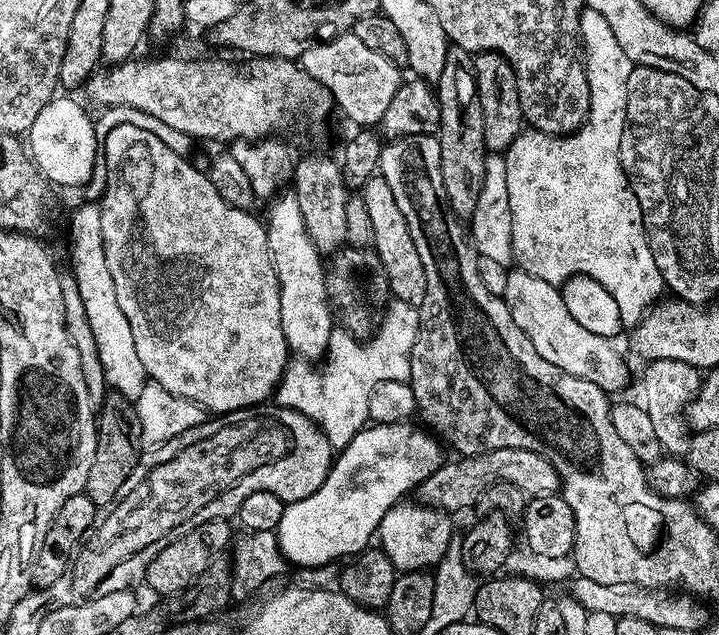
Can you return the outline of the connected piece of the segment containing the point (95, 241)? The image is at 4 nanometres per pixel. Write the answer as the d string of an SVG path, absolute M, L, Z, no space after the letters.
M97 203L80 205L70 216L70 250L72 273L80 296L85 302L88 324L94 336L97 354L103 368L104 379L113 390L129 400L136 400L148 382L145 366L139 361L130 322L118 303L114 280L106 263L105 244L102 242L101 210Z

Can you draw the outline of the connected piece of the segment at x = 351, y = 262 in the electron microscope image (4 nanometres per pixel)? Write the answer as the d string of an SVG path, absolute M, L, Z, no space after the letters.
M345 246L327 261L324 282L328 291L328 302L332 306L335 319L357 338L368 338L377 331L380 311L390 300L388 275L375 251L369 248Z

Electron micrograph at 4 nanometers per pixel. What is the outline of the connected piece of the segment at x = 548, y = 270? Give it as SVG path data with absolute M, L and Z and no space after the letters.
M587 6L580 11L580 38L582 45L582 59L584 61L584 73L590 86L590 110L588 117L584 119L584 125L577 132L571 132L569 136L547 136L545 132L535 130L524 130L518 138L503 153L503 161L506 168L506 194L509 196L510 213L513 218L513 246L512 254L519 271L529 272L542 282L550 282L557 286L563 286L572 276L589 276L594 278L604 288L605 293L612 297L613 305L620 312L620 322L625 329L631 330L644 319L649 308L653 307L661 299L666 285L658 266L654 262L654 254L650 250L648 235L642 222L642 206L638 206L638 198L634 198L634 190L630 190L630 182L622 170L620 161L620 143L624 133L624 123L626 122L626 82L630 82L630 74L634 65L630 58L626 58L626 53L622 46L618 46L618 38L614 38L610 26L606 23L606 18L598 14L598 10L590 10Z

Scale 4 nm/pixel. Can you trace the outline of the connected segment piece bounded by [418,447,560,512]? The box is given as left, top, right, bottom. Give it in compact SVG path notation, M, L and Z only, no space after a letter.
M500 447L498 450L455 459L442 464L438 471L418 488L420 494L426 490L430 494L436 494L436 507L443 511L455 512L454 510L477 505L481 493L496 483L516 485L529 497L553 493L560 486L553 464L536 451L522 450L520 447Z

